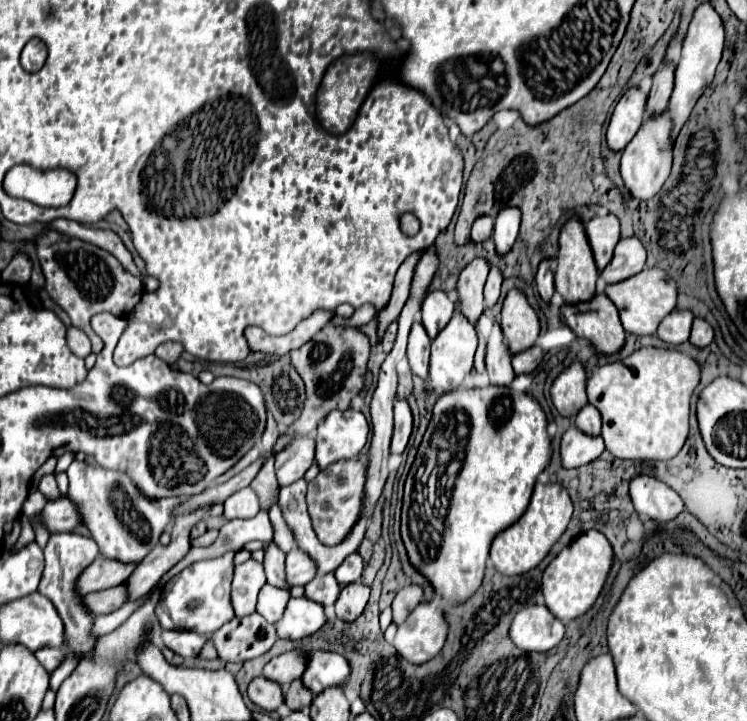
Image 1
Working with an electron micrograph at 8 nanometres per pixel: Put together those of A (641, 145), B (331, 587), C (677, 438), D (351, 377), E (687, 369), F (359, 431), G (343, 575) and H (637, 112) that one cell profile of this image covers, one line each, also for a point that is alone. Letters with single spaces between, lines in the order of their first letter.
A
B
C E
D
F
G
H

